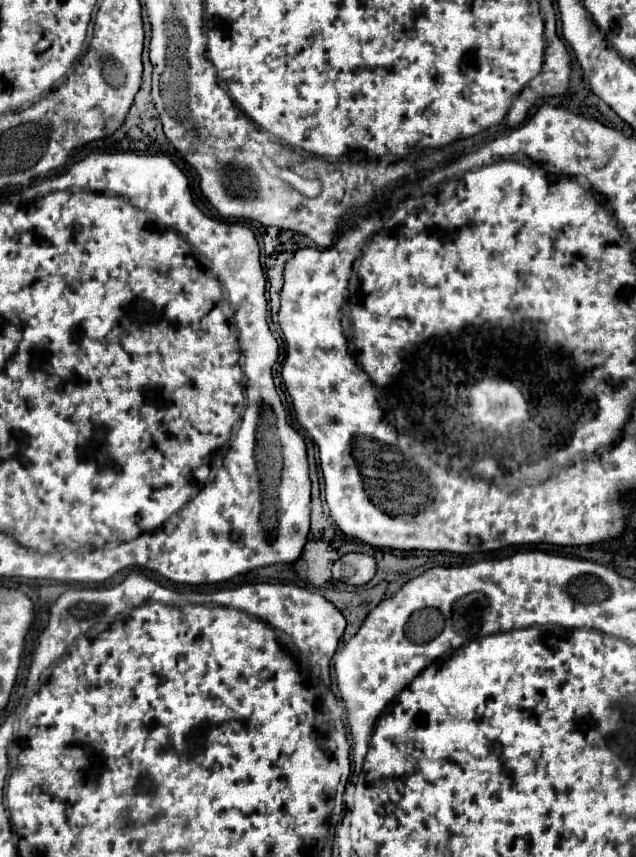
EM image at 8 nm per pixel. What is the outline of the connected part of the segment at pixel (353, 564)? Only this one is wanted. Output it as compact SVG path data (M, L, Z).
M346 554L332 564L332 576L338 582L346 584L366 584L376 572L376 562L366 554Z

